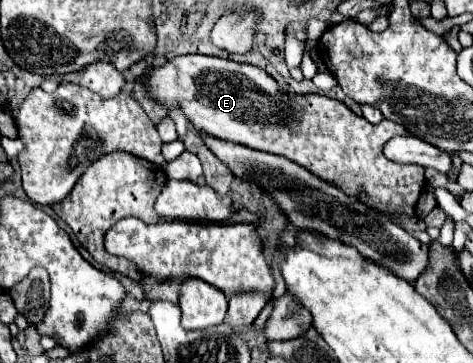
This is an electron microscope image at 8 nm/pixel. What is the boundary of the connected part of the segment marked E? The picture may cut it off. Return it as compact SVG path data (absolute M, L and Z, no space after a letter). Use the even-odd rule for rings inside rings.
M187 54L167 60L163 66L155 66L147 70L147 76L143 80L151 100L161 104L167 114L173 108L179 108L187 122L213 138L239 142L253 150L263 150L271 154L285 156L303 168L315 172L315 176L335 182L345 194L351 194L365 202L367 206L375 210L383 210L387 214L393 212L405 212L413 214L415 204L425 188L425 168L419 164L397 164L385 158L383 146L387 140L391 140L397 134L407 134L407 130L401 124L395 124L391 120L381 120L379 124L369 124L363 116L355 116L343 102L325 98L325 96L295 96L289 98L277 82L263 72L257 66L239 64L215 56L203 56L203 54Z

